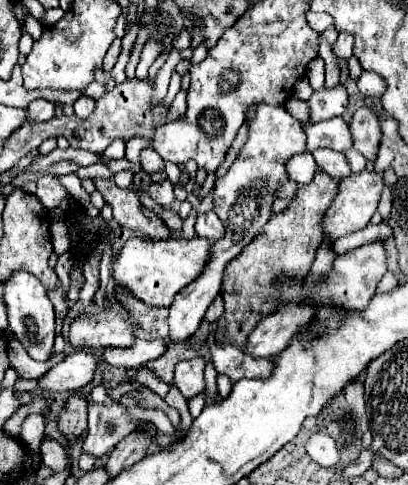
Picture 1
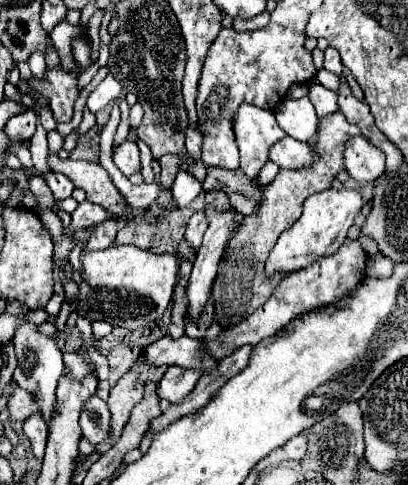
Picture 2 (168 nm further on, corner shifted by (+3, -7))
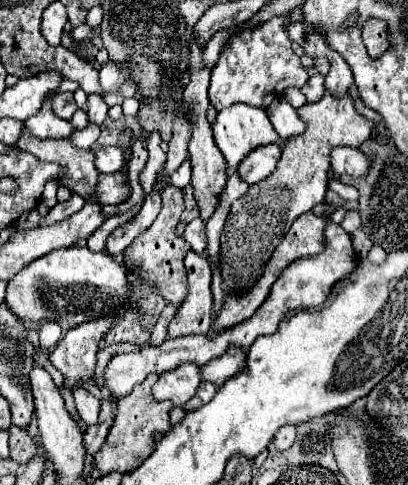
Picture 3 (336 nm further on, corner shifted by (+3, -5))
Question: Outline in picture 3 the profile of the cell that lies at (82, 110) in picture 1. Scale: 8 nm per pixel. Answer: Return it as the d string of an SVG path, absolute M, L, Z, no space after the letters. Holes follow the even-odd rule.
M107 62L107 64L99 70L99 78L101 78L103 94L117 92L119 86L125 82L127 76L129 76L129 74L127 74L125 68L119 68L119 66L115 66L113 62Z

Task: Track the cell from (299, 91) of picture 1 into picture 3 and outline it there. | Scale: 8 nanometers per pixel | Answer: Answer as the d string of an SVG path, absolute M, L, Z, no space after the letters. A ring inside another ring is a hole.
M289 88L289 90L285 92L285 98L287 98L287 102L289 102L291 106L297 106L297 108L301 108L301 106L307 102L307 98L303 96L303 92L301 92L299 88Z

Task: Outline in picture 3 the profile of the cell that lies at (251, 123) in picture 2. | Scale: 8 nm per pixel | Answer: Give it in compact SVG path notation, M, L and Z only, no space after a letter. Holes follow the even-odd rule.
M233 104L231 108L219 110L217 120L213 124L213 136L231 168L237 168L237 164L241 164L241 158L245 158L249 150L255 150L261 144L279 142L279 136L267 118L267 112L263 108L253 108L249 104Z

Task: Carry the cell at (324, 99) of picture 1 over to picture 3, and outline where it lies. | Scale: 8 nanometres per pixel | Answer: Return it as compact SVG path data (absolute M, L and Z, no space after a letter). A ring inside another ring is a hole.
M315 74L309 78L309 82L301 88L301 92L305 94L307 102L317 102L319 98L323 98L325 94L325 86L323 86L323 74Z

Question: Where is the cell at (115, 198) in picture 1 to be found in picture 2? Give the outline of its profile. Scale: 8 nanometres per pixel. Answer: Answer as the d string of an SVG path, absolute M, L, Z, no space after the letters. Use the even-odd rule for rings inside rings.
M49 152L47 162L53 172L65 174L75 184L75 188L79 186L85 190L91 204L99 204L111 214L125 214L127 218L133 218L133 210L125 204L125 200L121 200L121 194L117 188L113 188L113 182L101 164L85 160L61 160L55 152Z

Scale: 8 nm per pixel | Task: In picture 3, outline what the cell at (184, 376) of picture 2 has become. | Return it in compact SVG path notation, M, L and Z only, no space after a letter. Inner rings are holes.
M181 364L179 368L165 372L153 384L155 400L171 400L175 406L183 406L189 398L195 396L201 382L197 364Z

